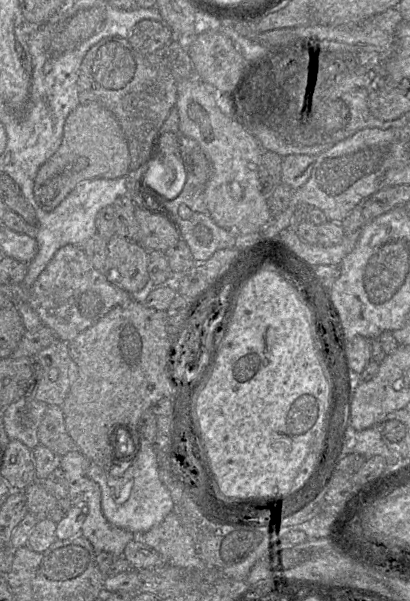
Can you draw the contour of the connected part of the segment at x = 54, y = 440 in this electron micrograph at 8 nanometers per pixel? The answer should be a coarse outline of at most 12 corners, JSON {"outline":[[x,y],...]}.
{"outline":[[47,406],[41,445],[63,457],[75,450],[61,406]]}

